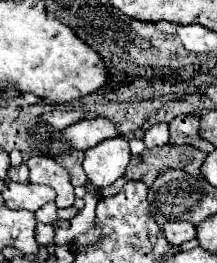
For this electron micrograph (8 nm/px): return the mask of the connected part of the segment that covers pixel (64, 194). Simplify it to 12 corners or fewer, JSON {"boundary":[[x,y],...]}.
{"boundary":[[50,156],[28,158],[30,182],[56,190],[56,206],[74,202],[68,172]]}

